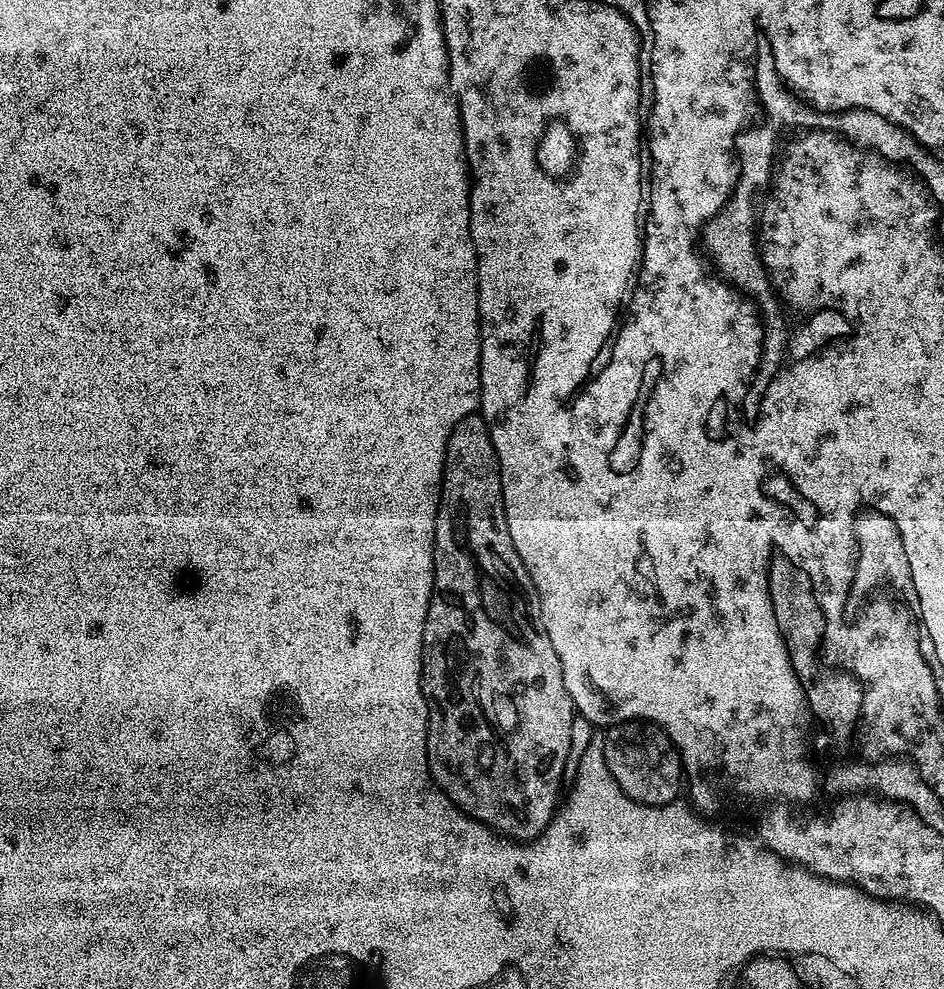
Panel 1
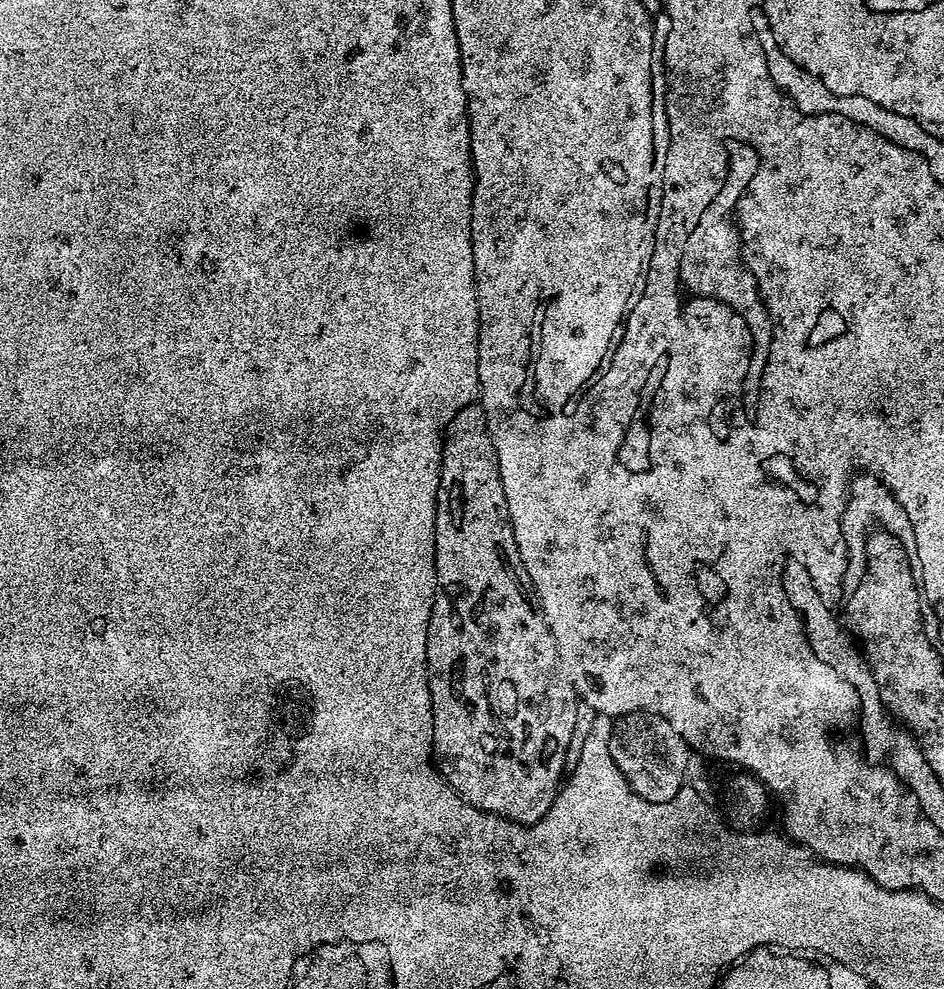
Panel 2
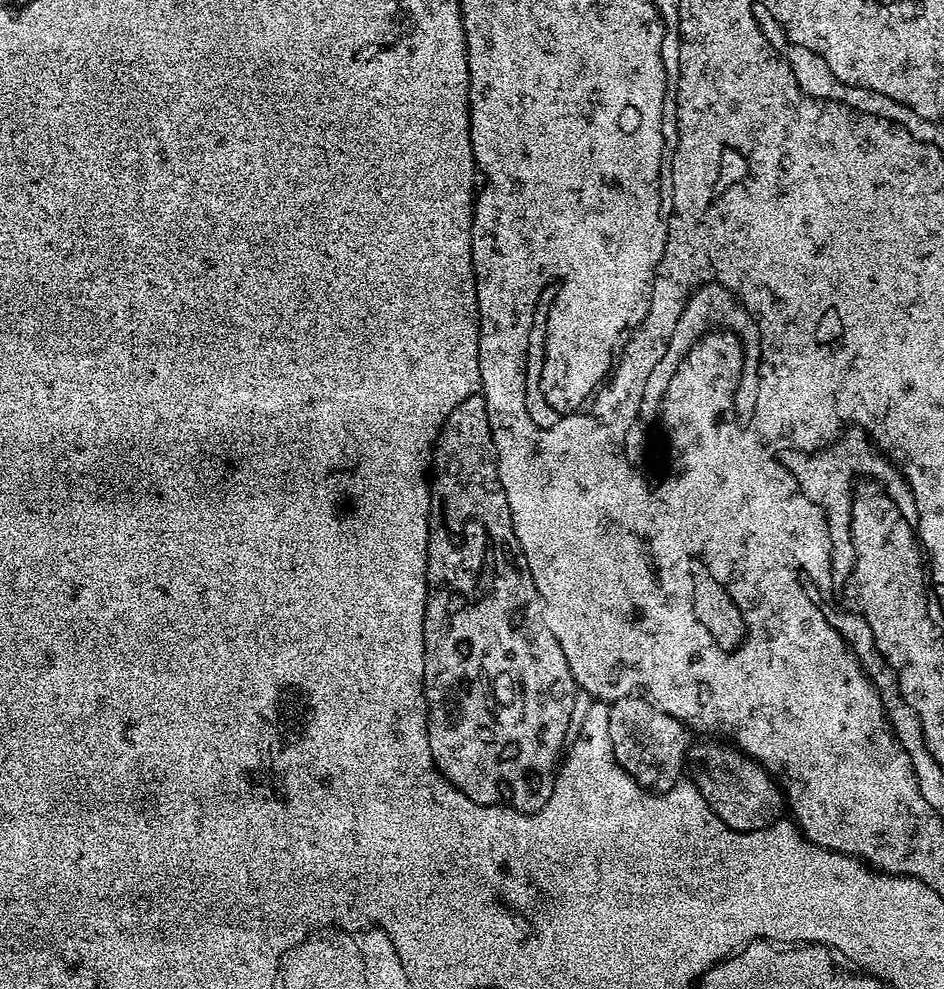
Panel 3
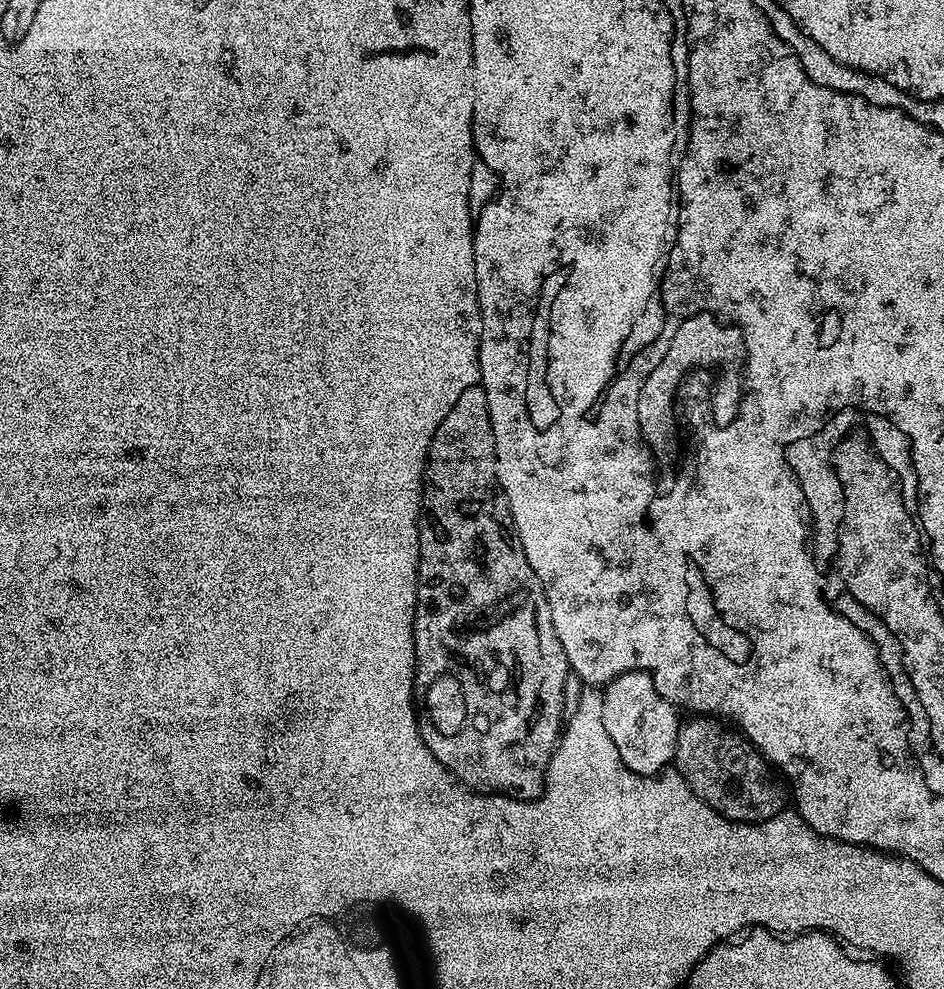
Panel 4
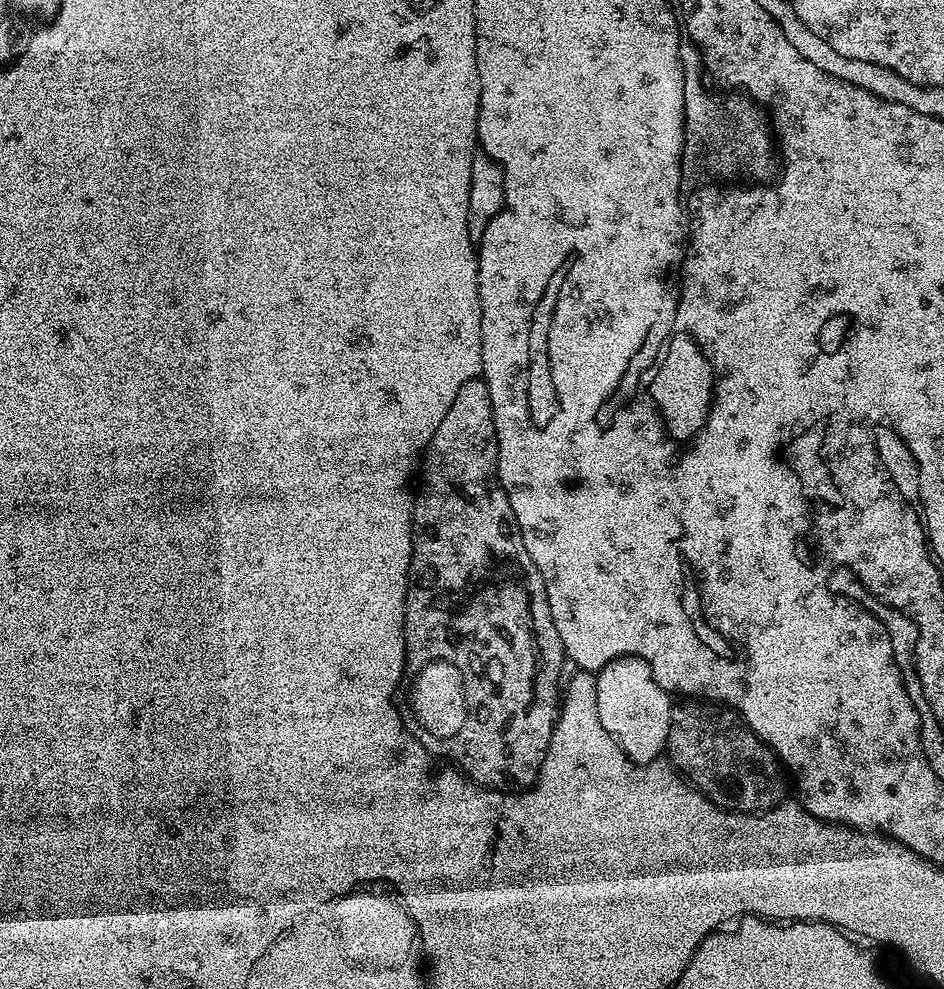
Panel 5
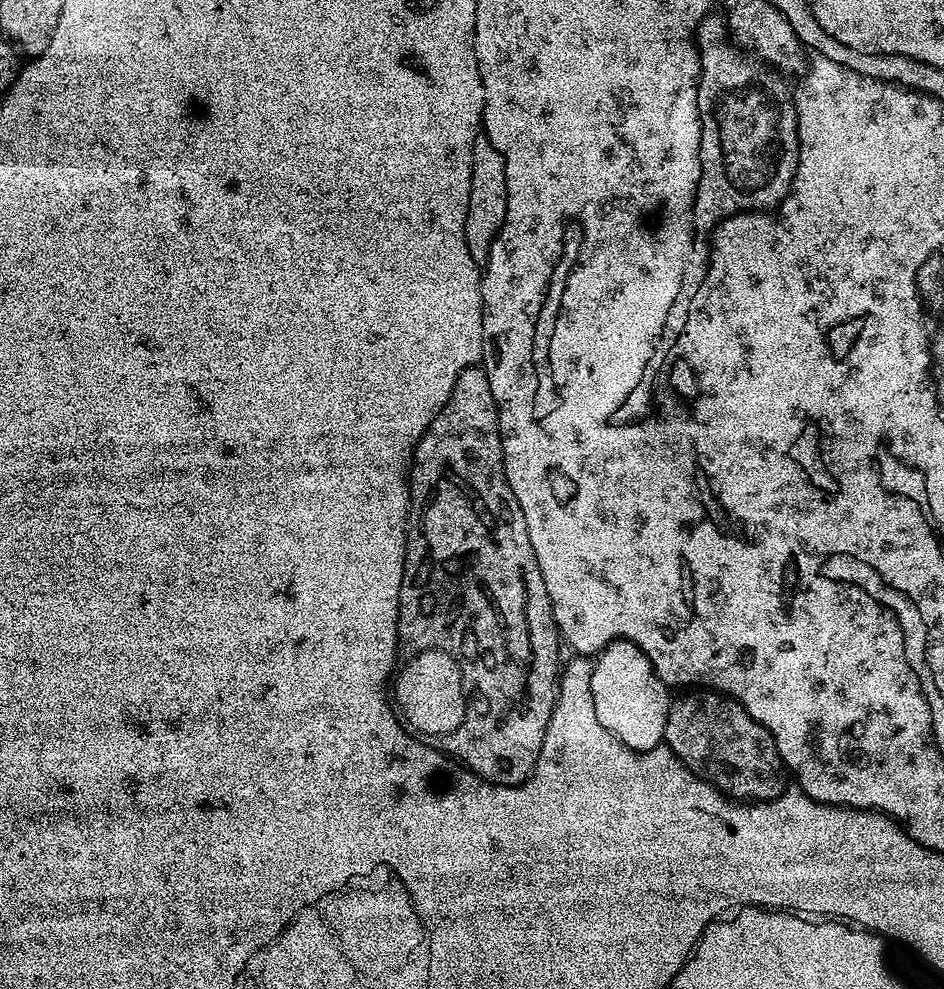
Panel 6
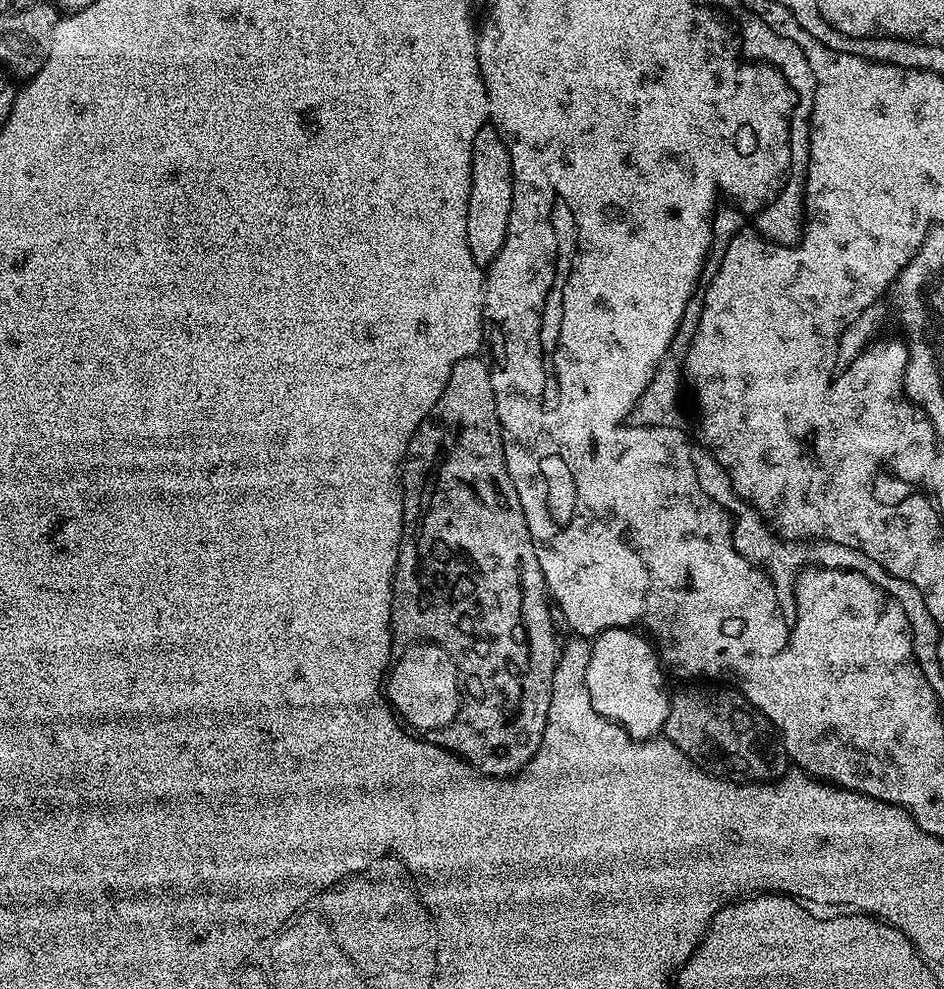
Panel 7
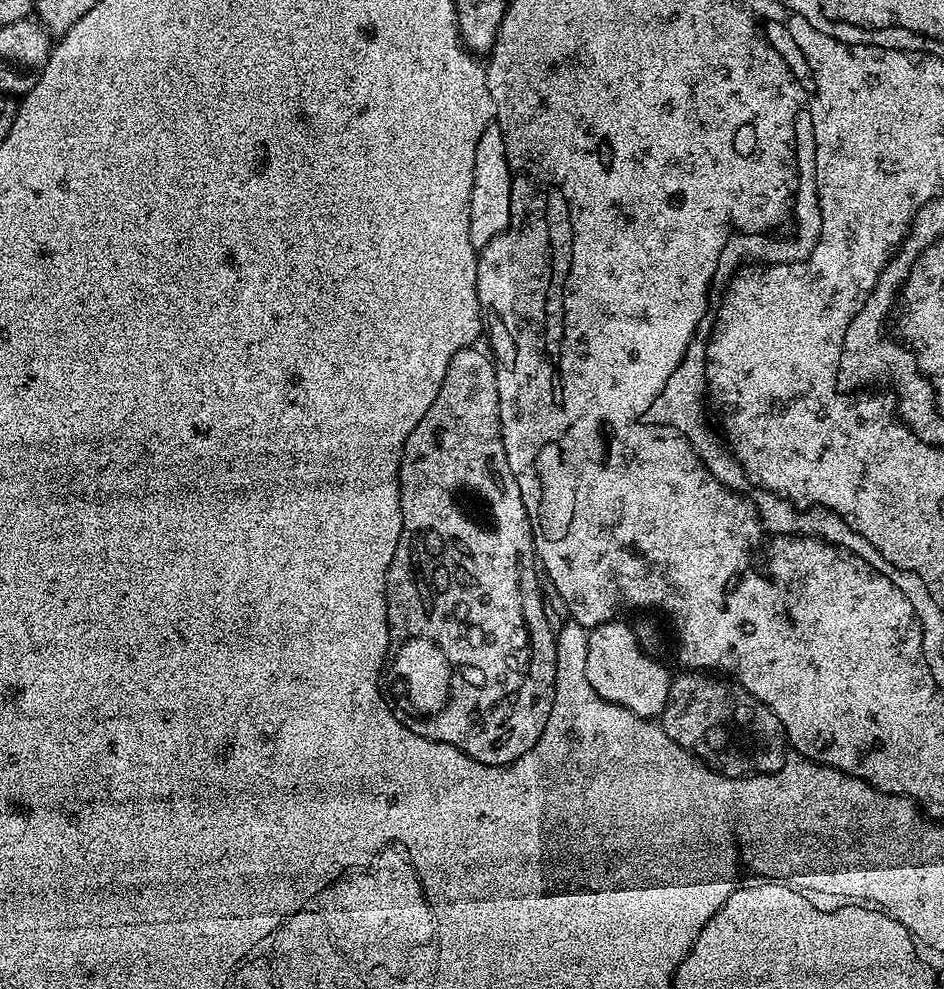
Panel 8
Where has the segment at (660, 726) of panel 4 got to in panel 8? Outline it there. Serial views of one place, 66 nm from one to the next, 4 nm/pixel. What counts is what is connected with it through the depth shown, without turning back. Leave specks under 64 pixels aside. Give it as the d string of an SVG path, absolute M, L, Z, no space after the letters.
M623 619L607 620L591 629L586 646L586 678L596 693L612 704L630 710L635 716L659 717L672 689L673 677L655 659L655 655L640 646L633 625L623 624Z

